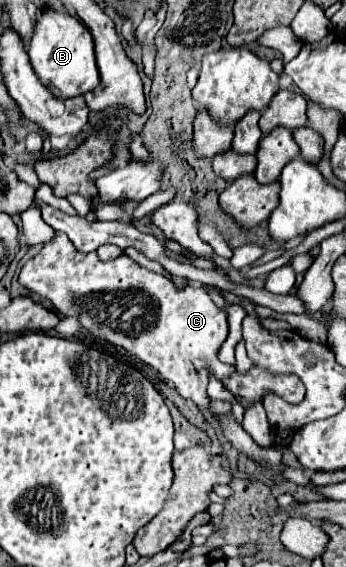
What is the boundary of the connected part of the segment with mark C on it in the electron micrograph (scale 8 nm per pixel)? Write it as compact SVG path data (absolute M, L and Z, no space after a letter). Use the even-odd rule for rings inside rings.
M58 232L22 266L18 280L30 292L48 298L58 314L76 316L94 338L124 348L144 364L152 366L164 380L172 382L182 398L192 400L200 412L210 414L218 422L222 436L238 450L238 454L256 462L256 466L264 470L272 488L286 482L286 466L282 462L282 450L286 444L260 448L238 424L234 412L214 414L210 410L210 396L206 394L210 378L222 382L234 372L234 368L218 360L218 348L228 336L228 322L226 314L216 308L206 290L196 286L178 288L172 280L142 268L128 256L102 262L96 252L82 254L74 244L70 244L70 238L64 232ZM134 320L142 320L142 330L118 330L124 322Z

